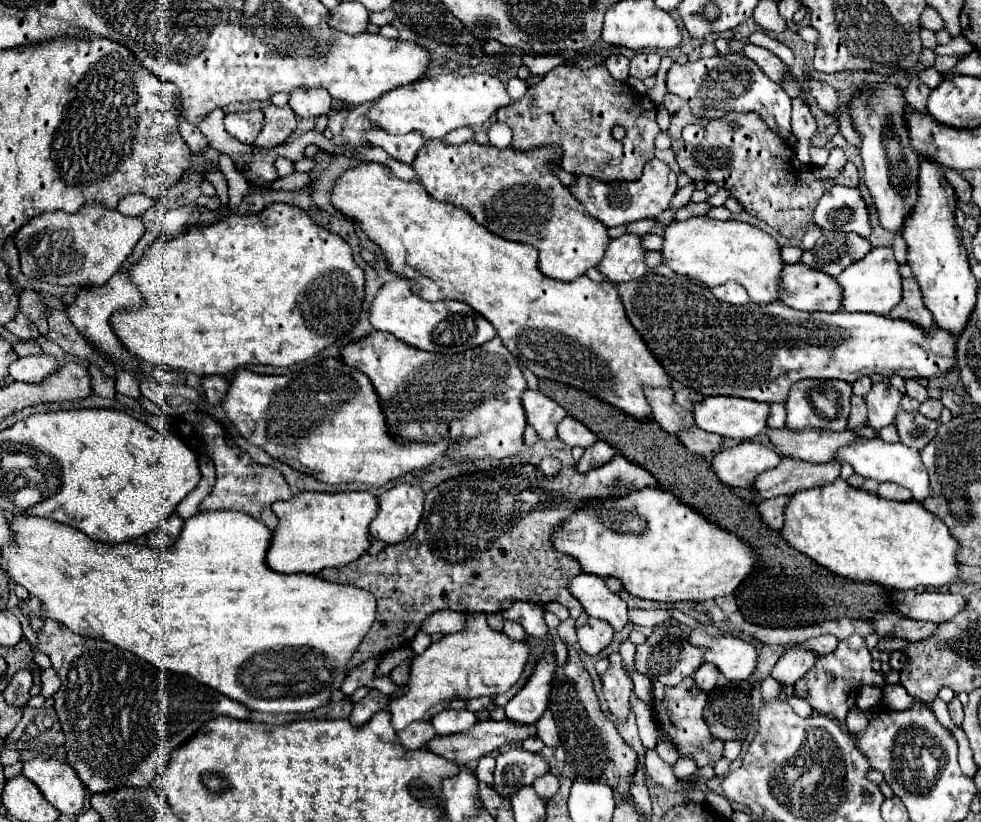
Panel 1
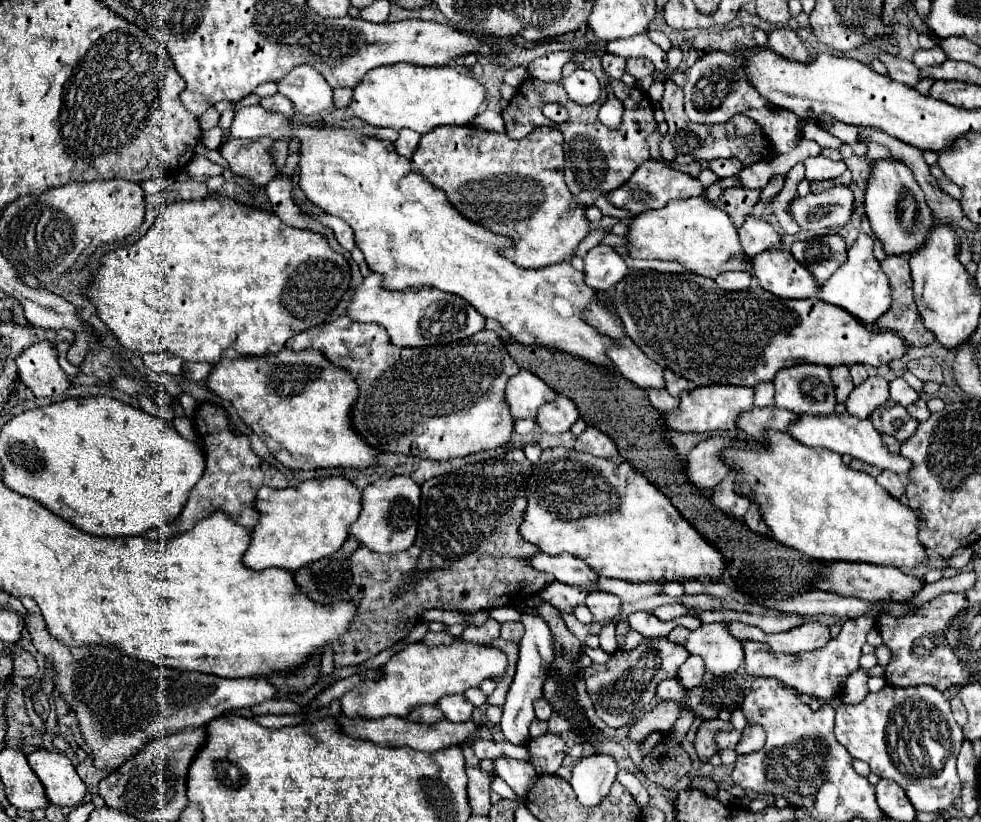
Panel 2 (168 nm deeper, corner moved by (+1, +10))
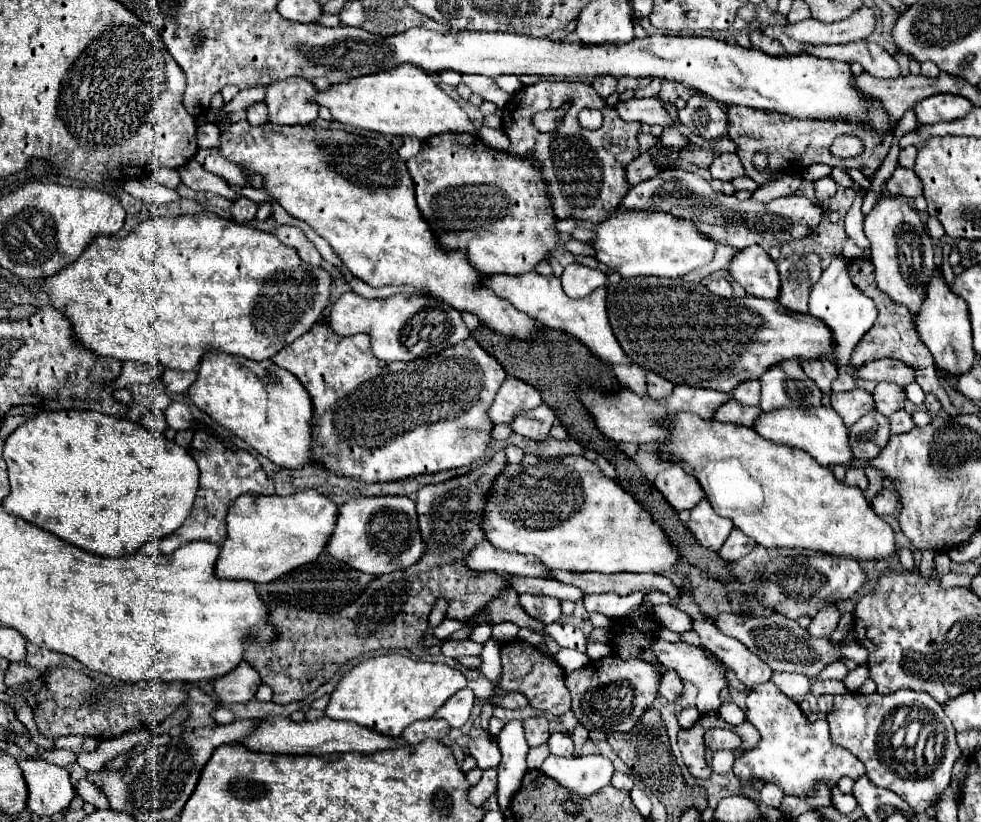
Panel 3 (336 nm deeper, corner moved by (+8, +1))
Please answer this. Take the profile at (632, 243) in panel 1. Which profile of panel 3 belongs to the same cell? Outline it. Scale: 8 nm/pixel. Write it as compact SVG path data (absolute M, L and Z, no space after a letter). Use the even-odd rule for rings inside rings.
M578 261L564 267L562 287L564 287L564 293L572 299L582 299L602 285L606 285L606 275L600 269L586 267Z

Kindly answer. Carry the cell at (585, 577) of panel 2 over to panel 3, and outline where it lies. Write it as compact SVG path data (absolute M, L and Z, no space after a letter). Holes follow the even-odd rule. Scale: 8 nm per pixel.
M482 541L466 557L466 565L474 571L498 571L524 577L542 577L542 579L546 579L546 573L552 573L552 569L546 569L546 565L542 565L542 561L538 561L536 557L494 549L490 541Z

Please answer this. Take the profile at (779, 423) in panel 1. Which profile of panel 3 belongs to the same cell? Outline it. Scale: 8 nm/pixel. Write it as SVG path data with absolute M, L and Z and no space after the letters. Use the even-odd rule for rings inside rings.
M756 379L752 381L744 381L740 383L736 389L734 389L734 399L740 401L742 405L754 405L754 407L760 407L758 401L760 401L760 383Z

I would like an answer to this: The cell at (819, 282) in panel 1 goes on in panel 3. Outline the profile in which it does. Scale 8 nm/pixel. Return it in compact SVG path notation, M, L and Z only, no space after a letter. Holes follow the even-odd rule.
M752 245L748 249L738 251L738 255L730 261L728 271L748 295L778 301L780 273L776 269L776 263L762 247Z

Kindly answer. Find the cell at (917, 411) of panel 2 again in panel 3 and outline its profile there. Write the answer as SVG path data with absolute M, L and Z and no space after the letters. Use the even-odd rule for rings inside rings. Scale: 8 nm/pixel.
M900 409L898 413L890 415L890 425L892 425L892 433L894 435L902 435L902 433L908 433L910 429L914 429L914 421L912 421L912 415L906 411L906 409Z

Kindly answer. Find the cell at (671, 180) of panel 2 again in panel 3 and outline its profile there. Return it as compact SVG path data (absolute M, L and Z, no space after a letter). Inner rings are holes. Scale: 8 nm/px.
M678 169L664 171L658 177L632 185L620 207L628 211L664 211L672 213L674 217L690 219L702 233L710 235L714 241L734 245L740 251L762 241L786 243L804 239L824 221L826 215L824 205L814 203L804 195L788 195L770 203L758 203L752 199L738 201L736 197L716 193L702 177Z

